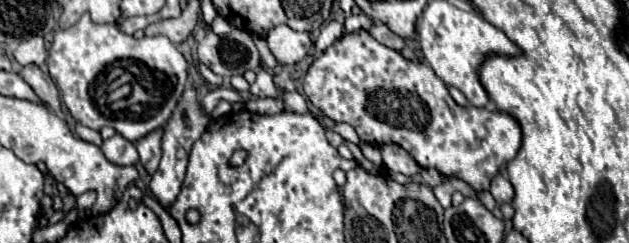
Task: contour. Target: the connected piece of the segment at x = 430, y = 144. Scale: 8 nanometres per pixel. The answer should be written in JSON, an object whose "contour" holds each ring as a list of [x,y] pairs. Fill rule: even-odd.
{"contour":[[[359,30],[339,38],[307,70],[303,82],[305,96],[333,122],[347,122],[367,144],[399,144],[421,168],[435,168],[443,176],[465,180],[475,192],[489,190],[491,180],[503,172],[521,148],[521,126],[507,112],[489,112],[477,106],[459,106],[447,92],[447,86],[423,62],[403,58],[399,52],[379,44],[369,32]]]}

